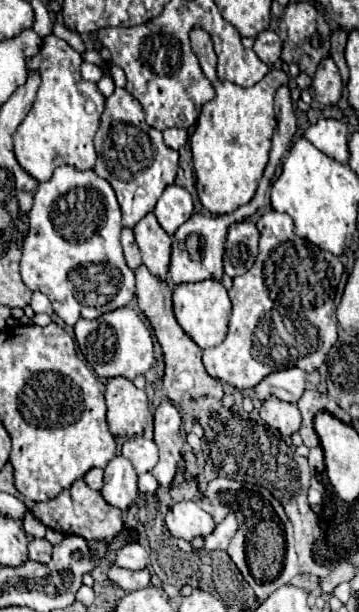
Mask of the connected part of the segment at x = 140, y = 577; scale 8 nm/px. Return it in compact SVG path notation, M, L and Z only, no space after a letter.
M109 564L109 578L115 580L127 592L133 592L133 590L141 590L141 588L147 588L149 586L151 572L149 570L131 572L131 570L123 570L123 568L117 568L117 566Z

